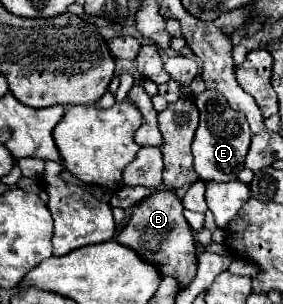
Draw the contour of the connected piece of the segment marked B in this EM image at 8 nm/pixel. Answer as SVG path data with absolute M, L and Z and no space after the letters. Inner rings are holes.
M156 190L148 198L134 204L130 220L120 230L116 240L120 244L126 244L132 250L136 250L144 260L150 260L152 264L158 264L160 270L166 276L178 278L180 286L184 288L184 284L192 282L198 262L196 262L194 230L188 226L182 212L184 212L184 206L172 190Z

